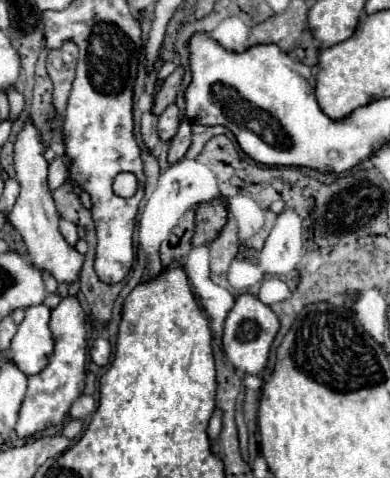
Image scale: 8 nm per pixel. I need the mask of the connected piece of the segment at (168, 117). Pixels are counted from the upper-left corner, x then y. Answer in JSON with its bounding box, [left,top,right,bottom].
[158,103,180,139]

